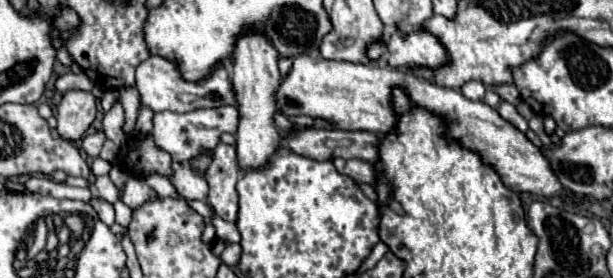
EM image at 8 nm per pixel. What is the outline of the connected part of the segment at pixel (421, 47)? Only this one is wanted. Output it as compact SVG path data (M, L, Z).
M414 30L410 34L400 32L386 40L384 44L370 46L368 54L374 60L380 60L380 56L390 50L390 66L394 68L416 68L416 66L428 66L438 68L448 62L444 46L434 38L432 34L426 34L424 30Z

